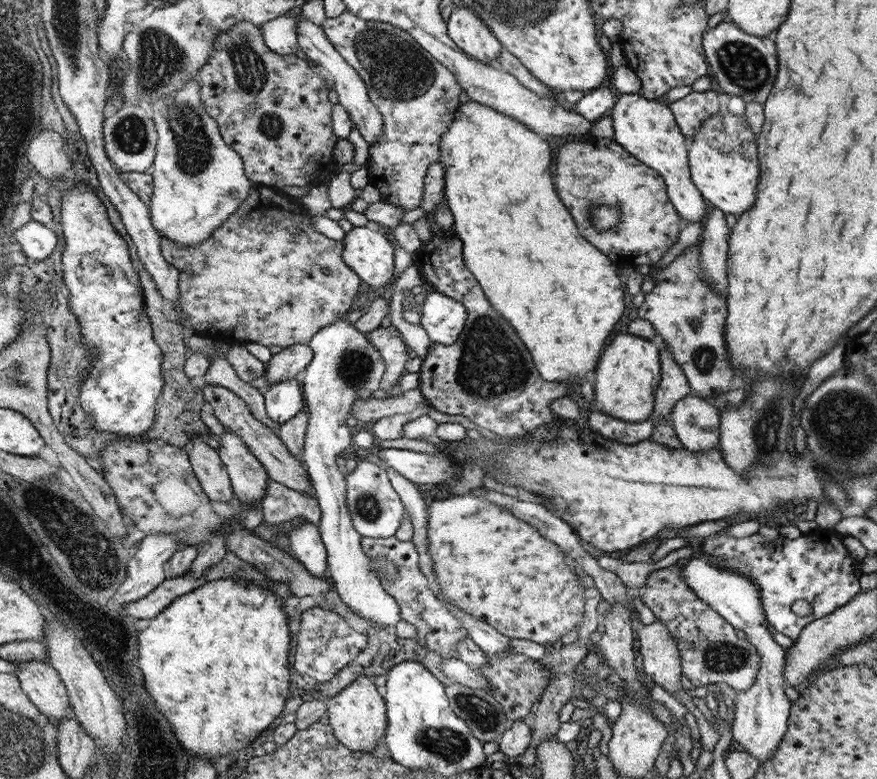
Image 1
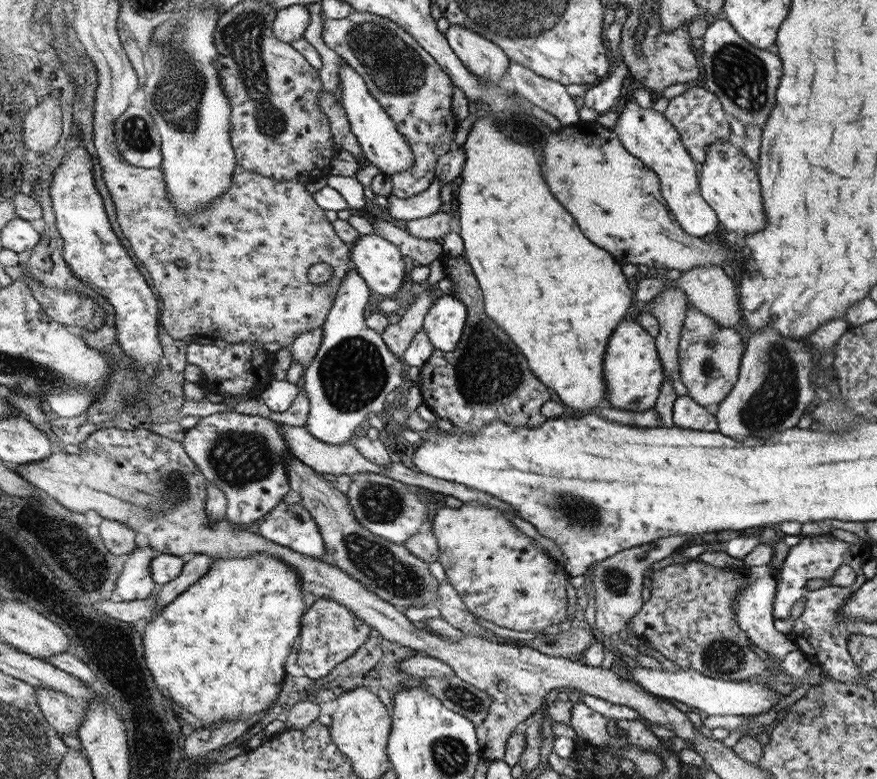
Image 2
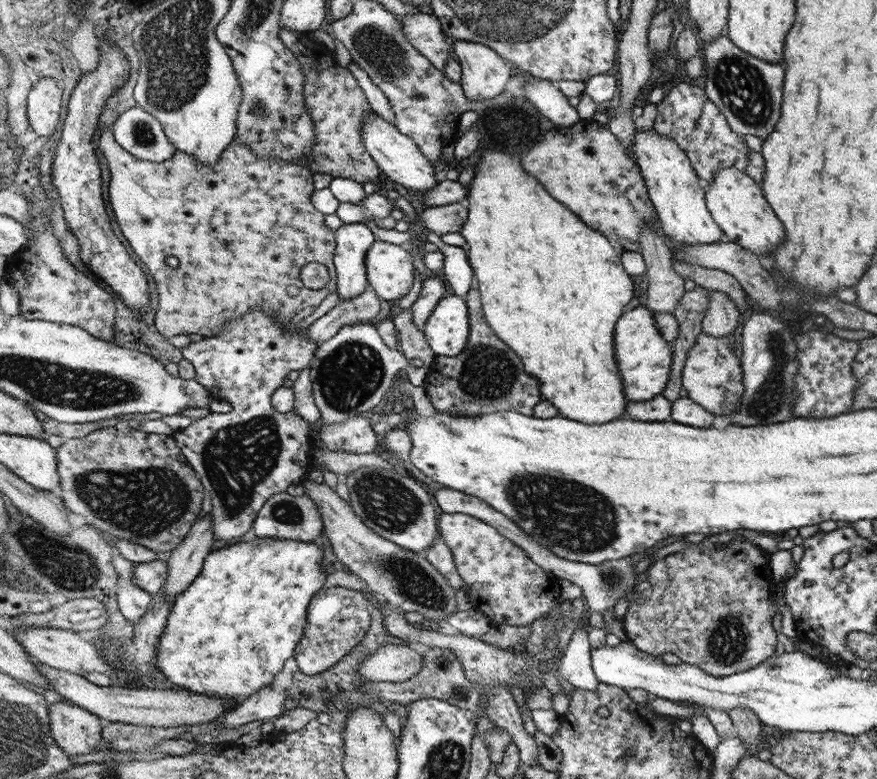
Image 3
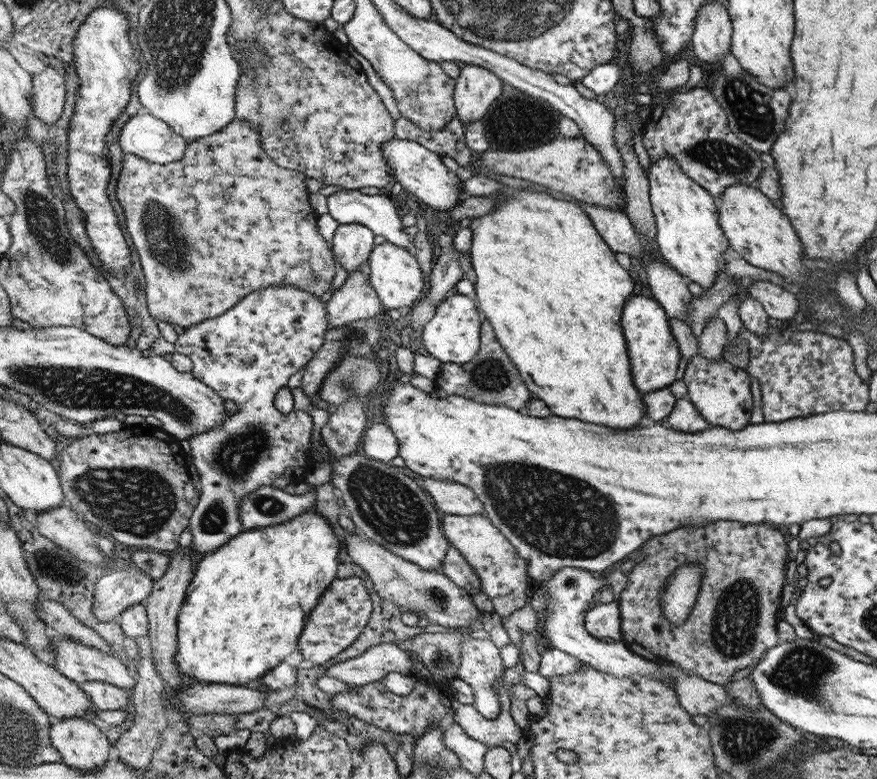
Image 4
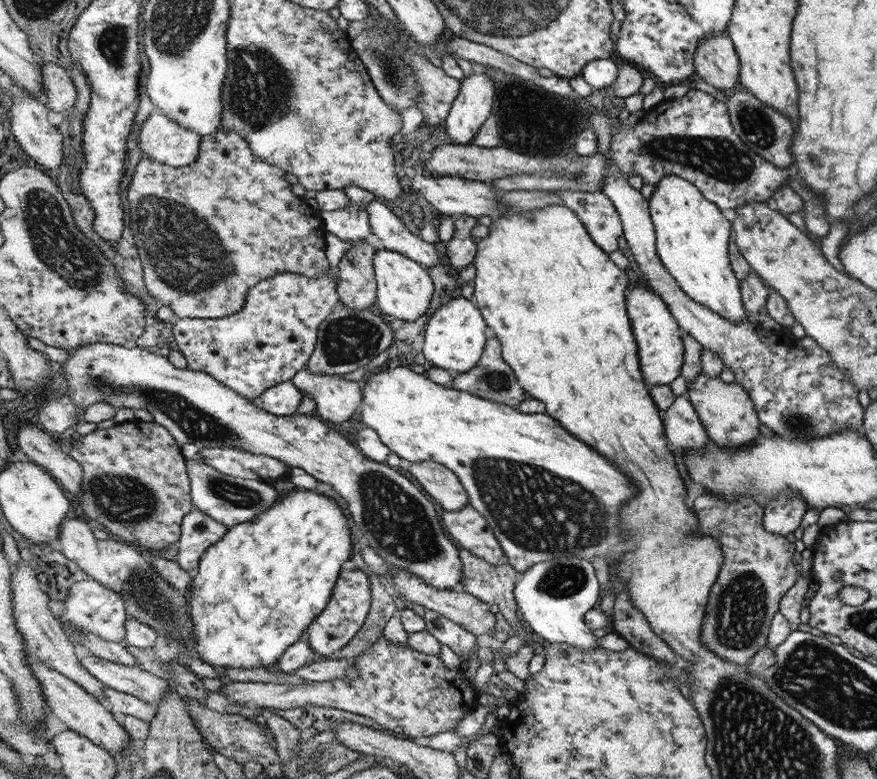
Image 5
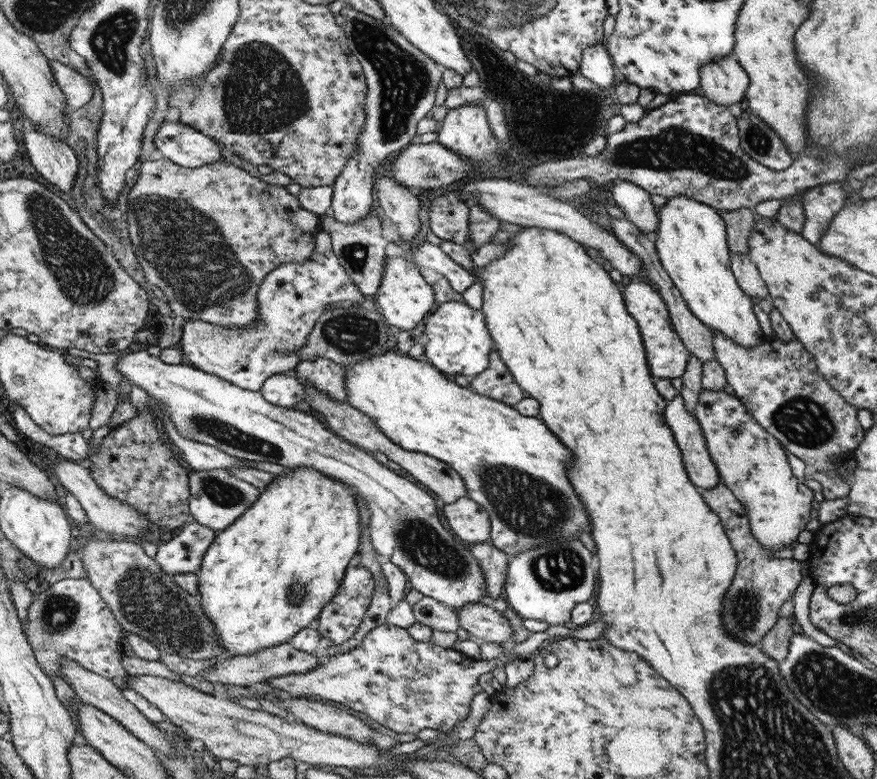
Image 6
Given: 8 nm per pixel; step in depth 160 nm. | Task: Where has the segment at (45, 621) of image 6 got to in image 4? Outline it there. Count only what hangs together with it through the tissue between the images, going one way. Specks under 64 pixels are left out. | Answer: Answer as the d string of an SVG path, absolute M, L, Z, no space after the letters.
M138 567L111 570L96 583L92 614L101 622L116 621L130 605L145 602L153 587L153 578Z

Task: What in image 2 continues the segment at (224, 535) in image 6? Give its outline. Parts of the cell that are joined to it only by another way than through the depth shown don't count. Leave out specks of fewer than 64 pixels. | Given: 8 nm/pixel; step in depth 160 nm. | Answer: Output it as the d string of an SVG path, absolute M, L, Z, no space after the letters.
M255 552L255 554L251 554L246 558L218 558L211 564L211 568L208 569L208 572L204 574L204 576L197 580L192 586L188 587L188 590L185 590L180 596L177 596L170 604L167 604L160 616L156 616L156 618L152 618L148 620L148 625L146 626L146 630L144 630L144 635L141 636L143 640L144 646L144 656L146 656L146 664L148 664L148 668L150 668L150 672L152 672L152 676L154 676L154 682L156 682L156 686L158 686L158 690L160 693L164 694L167 698L167 702L170 704L168 706L170 708L170 717L177 718L177 714L180 718L183 718L194 726L194 728L202 728L203 726L210 726L213 722L221 722L221 720L235 720L235 718L241 718L241 720L245 720L245 718L252 718L254 714L258 714L258 712L265 712L268 709L271 709L275 706L275 703L280 697L280 691L282 691L282 682L284 682L284 664L286 664L286 658L288 658L288 654L290 654L290 650L292 650L292 644L296 642L296 636L300 633L300 622L302 622L302 614L304 614L304 599L302 601L302 594L304 598L304 594L301 589L303 586L299 583L299 576L297 572L284 562L283 560L278 560L277 557L267 556L267 554L260 554L259 552Z

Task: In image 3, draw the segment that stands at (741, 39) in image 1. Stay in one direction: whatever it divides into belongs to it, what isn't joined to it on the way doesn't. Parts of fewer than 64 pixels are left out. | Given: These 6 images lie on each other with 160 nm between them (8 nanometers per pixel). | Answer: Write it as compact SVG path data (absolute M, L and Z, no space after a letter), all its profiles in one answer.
M725 31L723 35L707 42L704 48L703 88L708 97L724 111L727 123L732 131L742 137L750 134L762 141L774 132L780 118L782 104L782 86L785 77L783 65L772 64L735 45Z

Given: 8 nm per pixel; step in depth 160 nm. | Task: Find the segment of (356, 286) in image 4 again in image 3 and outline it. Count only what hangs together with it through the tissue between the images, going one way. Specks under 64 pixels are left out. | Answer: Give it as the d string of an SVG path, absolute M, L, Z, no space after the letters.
M372 288L366 289L363 294L359 294L355 298L340 300L340 303L326 315L314 321L305 330L305 335L309 336L309 340L313 340L319 345L332 339L345 324L366 321L370 323L370 318L375 318L376 314L380 312L380 298L376 296Z

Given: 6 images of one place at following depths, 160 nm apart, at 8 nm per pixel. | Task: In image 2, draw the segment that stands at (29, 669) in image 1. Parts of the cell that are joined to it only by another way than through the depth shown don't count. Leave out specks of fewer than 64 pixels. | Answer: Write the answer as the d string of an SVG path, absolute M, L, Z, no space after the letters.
M37 688L38 704L58 734L68 734L85 721L86 705L58 690Z

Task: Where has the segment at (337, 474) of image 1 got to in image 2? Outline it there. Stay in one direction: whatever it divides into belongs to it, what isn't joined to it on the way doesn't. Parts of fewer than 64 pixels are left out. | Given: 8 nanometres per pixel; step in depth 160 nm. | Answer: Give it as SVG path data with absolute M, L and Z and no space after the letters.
M350 268L342 281L341 288L334 299L332 310L326 317L325 323L321 326L324 332L320 349L317 356L304 367L301 374L299 387L303 389L309 398L308 422L306 428L311 435L326 444L344 444L350 438L354 438L357 429L360 428L363 420L371 414L379 414L382 410L384 398L402 384L402 364L396 355L389 348L381 336L381 333L372 330L365 323L364 310L370 300L370 288L366 285L361 274L356 268Z

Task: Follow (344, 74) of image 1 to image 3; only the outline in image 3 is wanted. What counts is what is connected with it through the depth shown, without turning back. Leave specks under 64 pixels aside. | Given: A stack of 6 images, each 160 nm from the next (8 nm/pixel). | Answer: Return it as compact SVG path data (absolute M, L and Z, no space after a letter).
M374 111L363 120L363 124L365 124L366 149L369 150L373 160L377 162L378 168L391 181L408 189L423 192L433 190L438 186L432 161L422 153L422 150L418 149L417 142L414 142L411 137L405 136L395 125L388 123Z

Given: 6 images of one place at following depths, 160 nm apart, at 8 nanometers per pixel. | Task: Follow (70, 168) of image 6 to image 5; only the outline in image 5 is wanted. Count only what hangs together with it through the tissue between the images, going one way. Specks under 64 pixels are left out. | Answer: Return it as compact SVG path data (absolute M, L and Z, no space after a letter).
M15 86L12 96L12 105L8 106L11 122L11 130L18 144L24 148L24 152L36 163L48 170L56 170L62 164L63 136L59 129L48 121L48 109L44 104L31 94Z

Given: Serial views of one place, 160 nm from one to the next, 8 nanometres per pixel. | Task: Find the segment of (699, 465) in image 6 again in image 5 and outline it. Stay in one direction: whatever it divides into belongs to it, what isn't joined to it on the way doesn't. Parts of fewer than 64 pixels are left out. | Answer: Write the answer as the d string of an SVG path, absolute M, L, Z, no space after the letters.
M686 395L676 397L664 414L666 438L676 450L684 448L705 449L710 444L708 433L696 415L693 404Z

